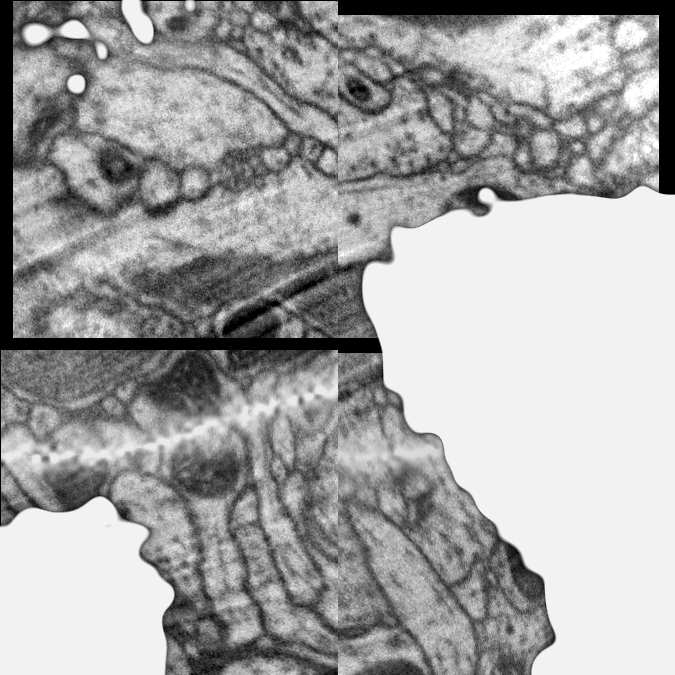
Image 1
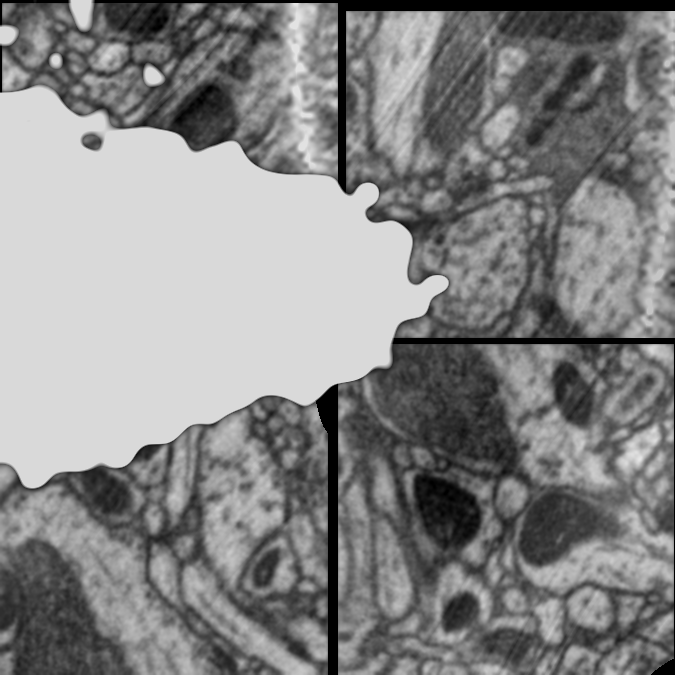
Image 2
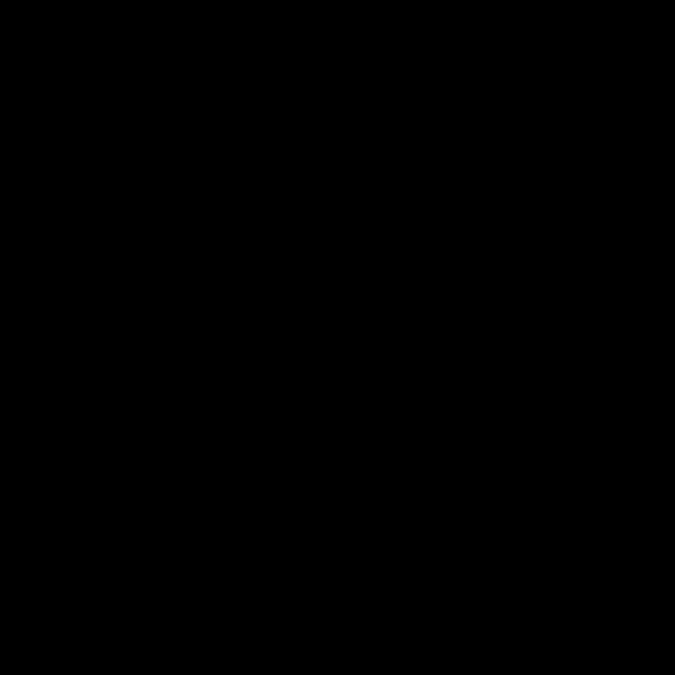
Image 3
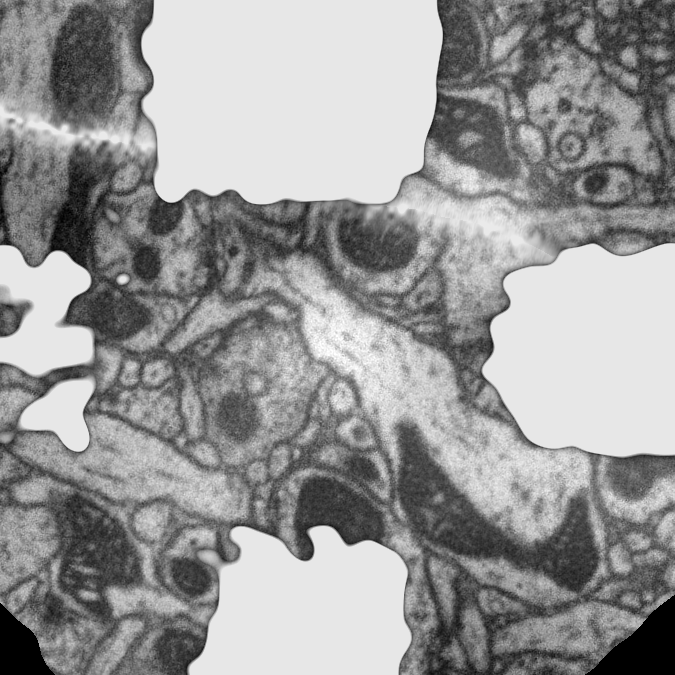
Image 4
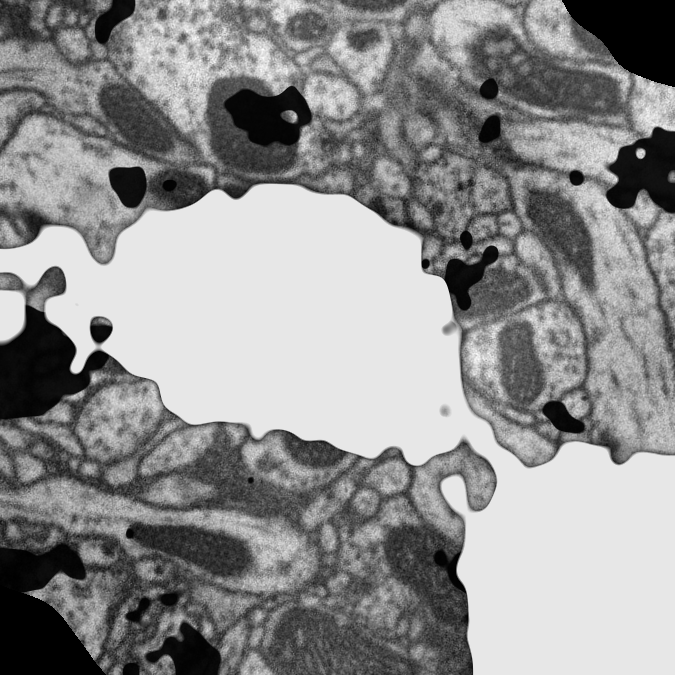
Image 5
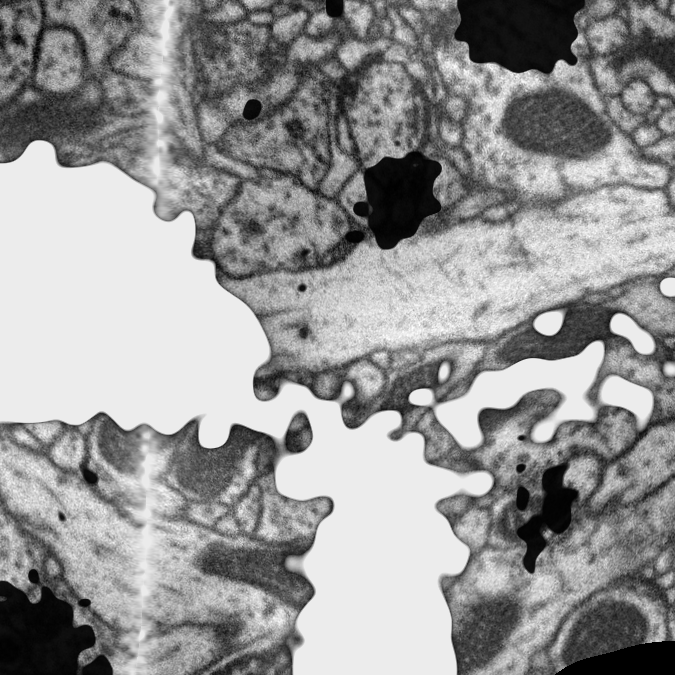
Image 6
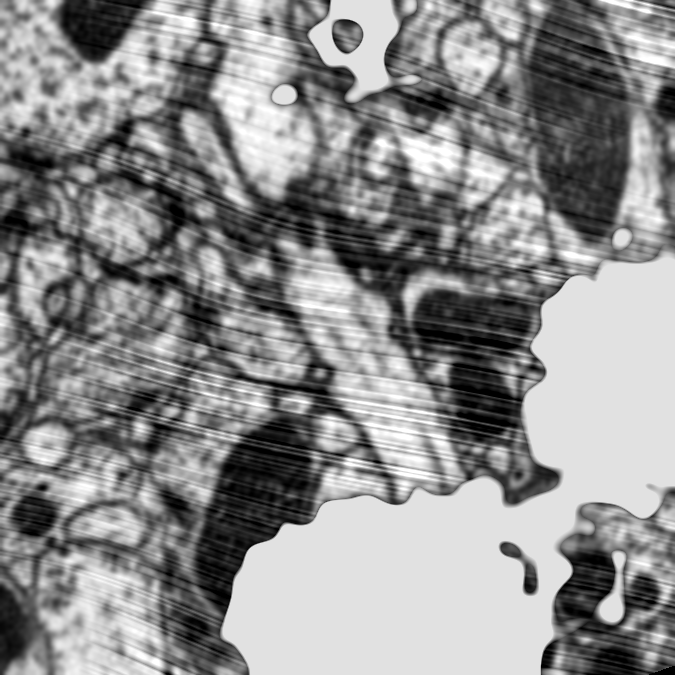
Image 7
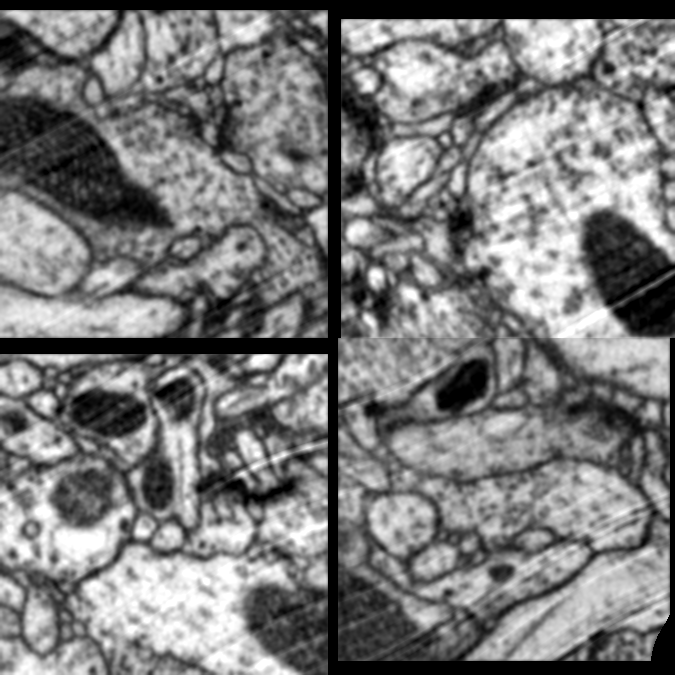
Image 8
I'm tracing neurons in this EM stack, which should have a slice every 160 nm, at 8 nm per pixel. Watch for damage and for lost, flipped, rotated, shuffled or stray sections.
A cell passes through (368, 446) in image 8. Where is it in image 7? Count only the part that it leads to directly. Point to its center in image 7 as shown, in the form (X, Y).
(381, 158)

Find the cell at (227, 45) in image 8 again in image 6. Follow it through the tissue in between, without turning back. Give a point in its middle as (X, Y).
(146, 57)

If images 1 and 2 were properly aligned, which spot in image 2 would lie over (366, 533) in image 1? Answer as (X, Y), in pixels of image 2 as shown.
(386, 195)

